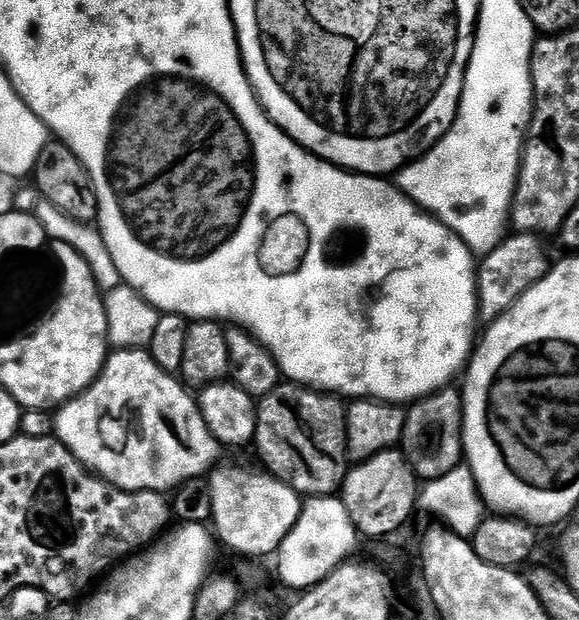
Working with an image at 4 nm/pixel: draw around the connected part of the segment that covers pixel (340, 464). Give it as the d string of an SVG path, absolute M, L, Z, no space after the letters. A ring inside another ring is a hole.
M283 382L272 394L257 401L258 425L253 447L263 460L265 471L282 480L303 498L311 496L332 496L341 489L348 471L346 450L346 408L343 401L333 394L323 394L312 388L303 388L293 382Z

